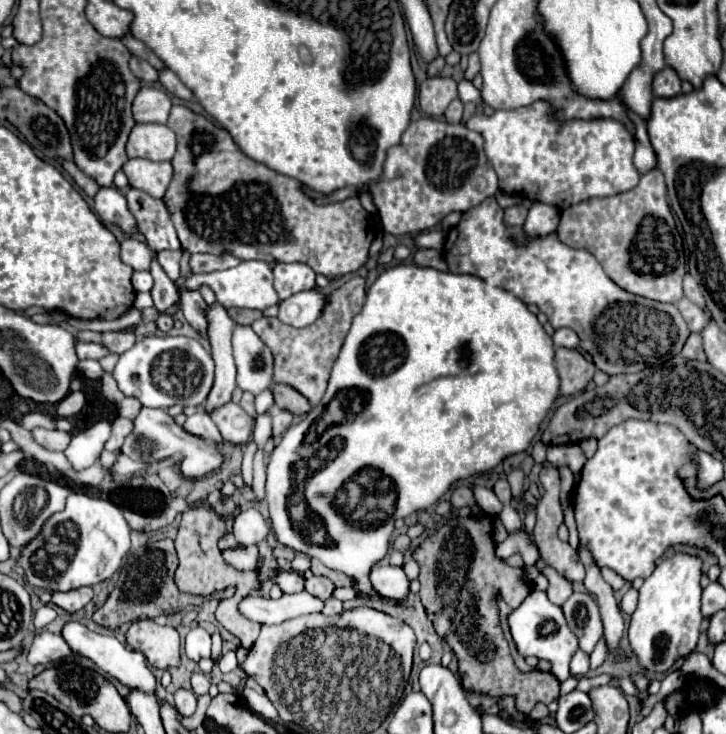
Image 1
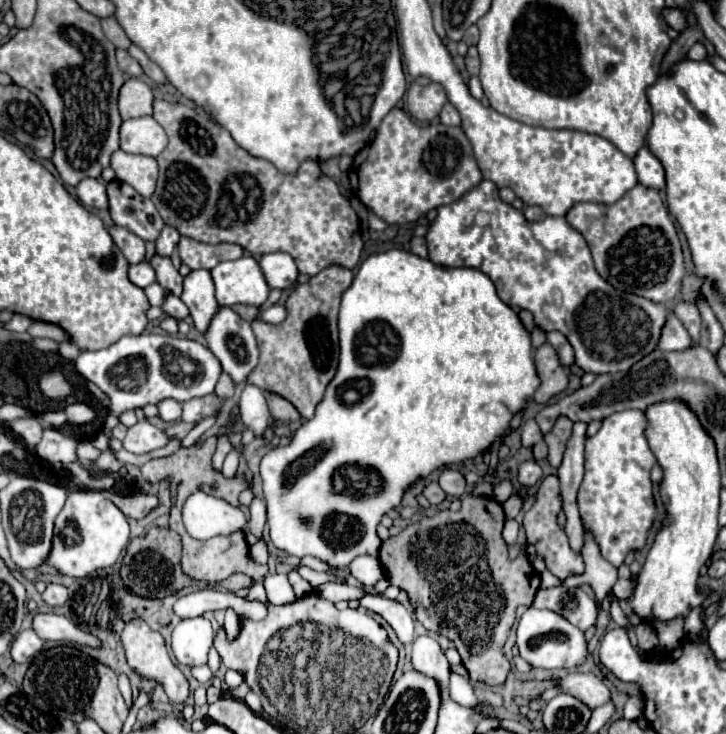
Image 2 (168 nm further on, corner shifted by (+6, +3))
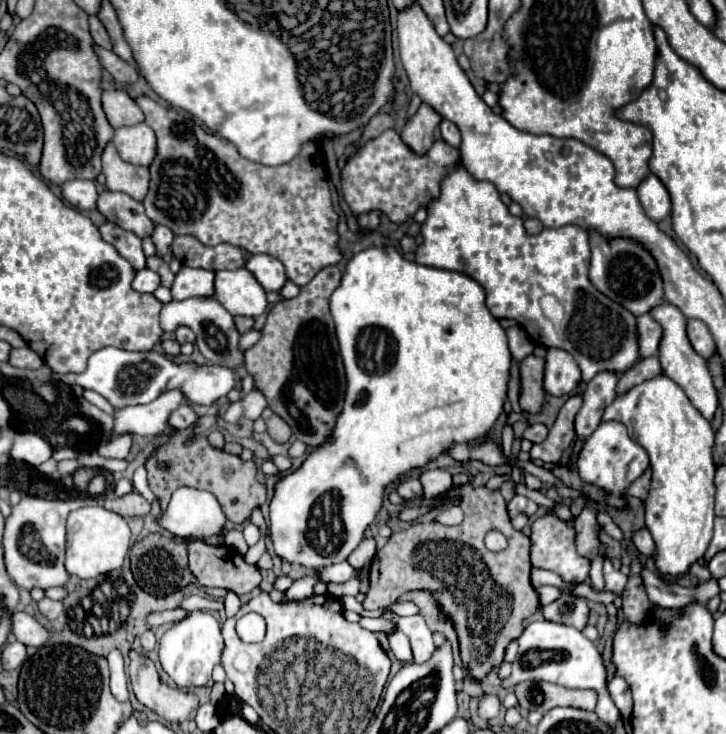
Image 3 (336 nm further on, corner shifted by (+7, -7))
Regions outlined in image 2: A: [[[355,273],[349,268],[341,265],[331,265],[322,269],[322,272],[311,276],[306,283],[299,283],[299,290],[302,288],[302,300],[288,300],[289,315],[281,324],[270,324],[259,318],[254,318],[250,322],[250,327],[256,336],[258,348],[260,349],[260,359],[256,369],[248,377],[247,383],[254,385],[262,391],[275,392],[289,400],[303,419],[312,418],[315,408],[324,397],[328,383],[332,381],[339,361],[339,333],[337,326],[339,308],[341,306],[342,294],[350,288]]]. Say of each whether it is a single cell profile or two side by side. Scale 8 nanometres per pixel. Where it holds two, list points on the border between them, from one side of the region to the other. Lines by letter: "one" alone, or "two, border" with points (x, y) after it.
A: one

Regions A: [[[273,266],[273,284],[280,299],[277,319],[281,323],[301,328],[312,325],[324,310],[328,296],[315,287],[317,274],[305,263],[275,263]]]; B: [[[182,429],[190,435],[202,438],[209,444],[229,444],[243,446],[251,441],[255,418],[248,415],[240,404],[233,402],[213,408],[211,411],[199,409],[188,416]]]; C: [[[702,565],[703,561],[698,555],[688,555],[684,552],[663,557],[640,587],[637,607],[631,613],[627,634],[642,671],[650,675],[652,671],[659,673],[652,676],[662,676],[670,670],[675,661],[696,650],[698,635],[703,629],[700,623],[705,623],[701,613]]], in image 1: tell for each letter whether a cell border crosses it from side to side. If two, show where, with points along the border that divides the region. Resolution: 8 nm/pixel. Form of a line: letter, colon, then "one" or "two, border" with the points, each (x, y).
A: two, border (314, 288), (291, 294), (280, 302)
B: two, border (205, 411), (204, 413), (213, 422), (225, 442)
C: one

